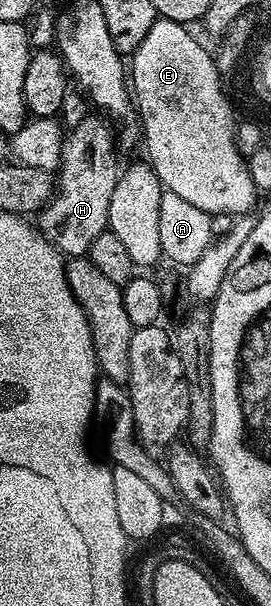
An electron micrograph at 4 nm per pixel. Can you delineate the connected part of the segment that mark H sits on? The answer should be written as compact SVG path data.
M87 116L79 126L65 134L56 192L36 217L38 232L67 258L87 256L96 235L108 229L108 203L112 203L112 191L116 191L120 164L114 150L114 133L105 125L107 122L98 117Z

